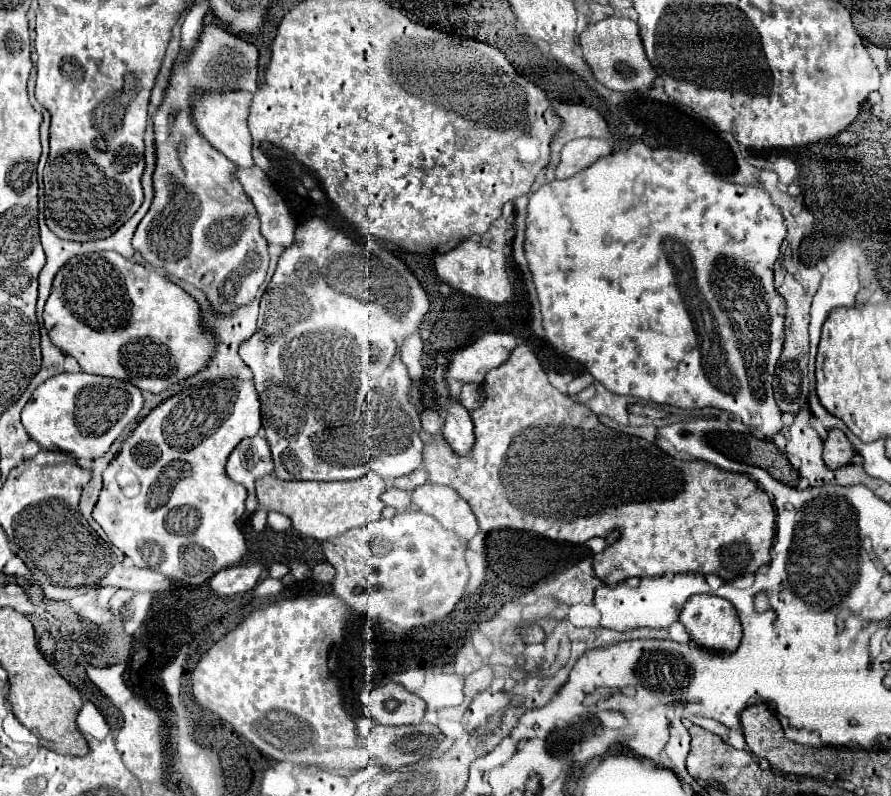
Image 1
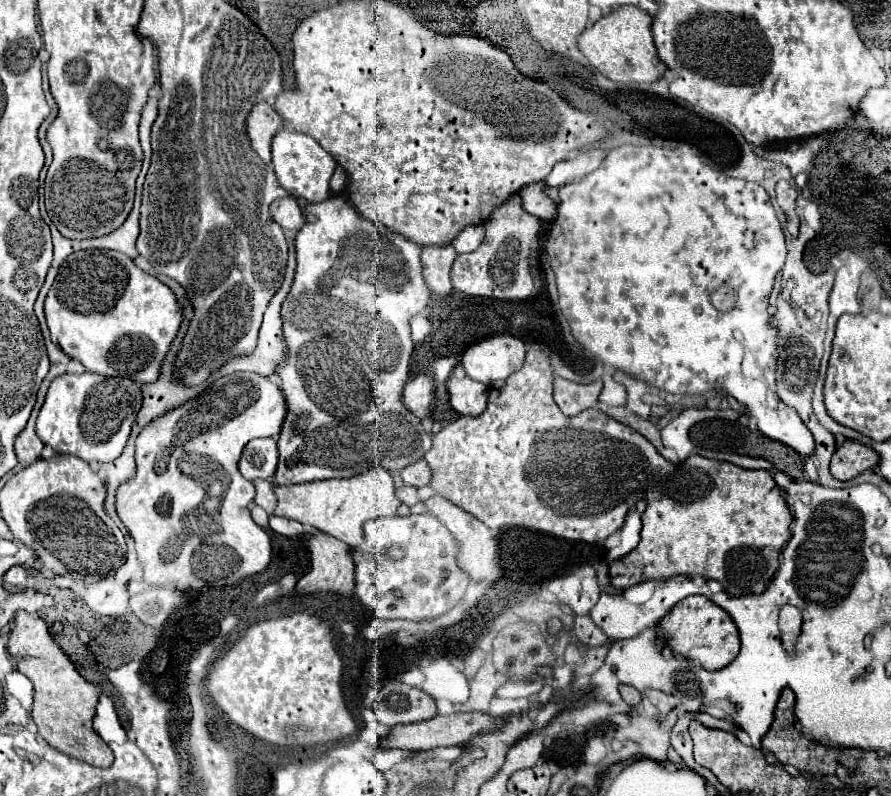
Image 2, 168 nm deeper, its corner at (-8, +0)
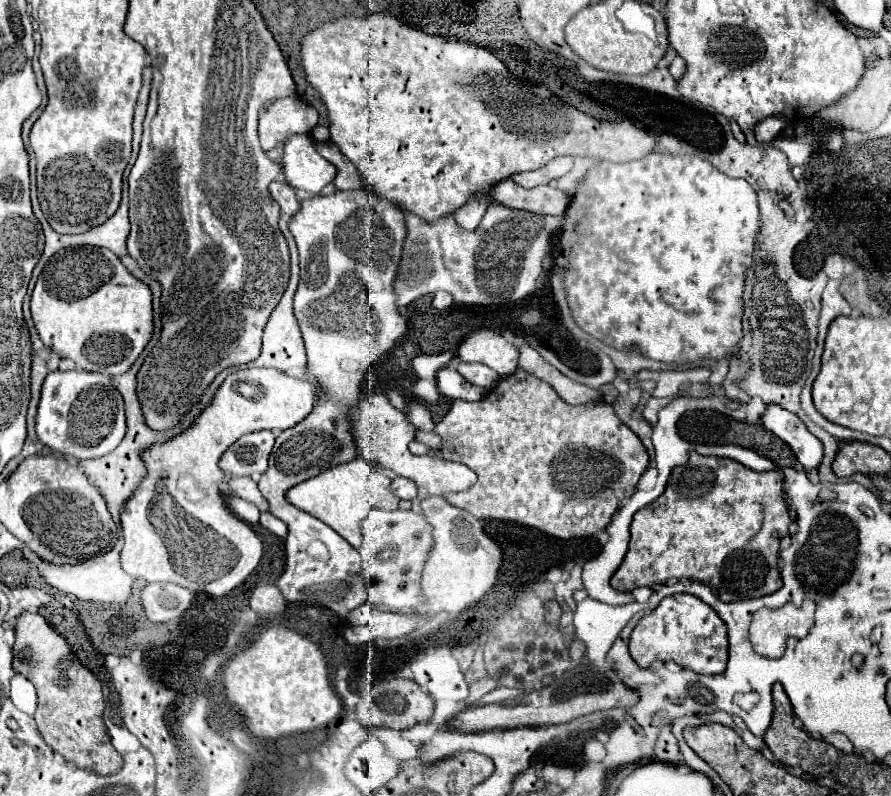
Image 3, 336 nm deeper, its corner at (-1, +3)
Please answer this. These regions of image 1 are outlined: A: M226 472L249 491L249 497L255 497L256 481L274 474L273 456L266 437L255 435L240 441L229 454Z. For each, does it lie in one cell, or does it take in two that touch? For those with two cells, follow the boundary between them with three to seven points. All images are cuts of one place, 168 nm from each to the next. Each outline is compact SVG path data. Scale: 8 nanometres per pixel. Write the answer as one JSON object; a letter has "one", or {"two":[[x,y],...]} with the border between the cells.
{"A":"one"}

